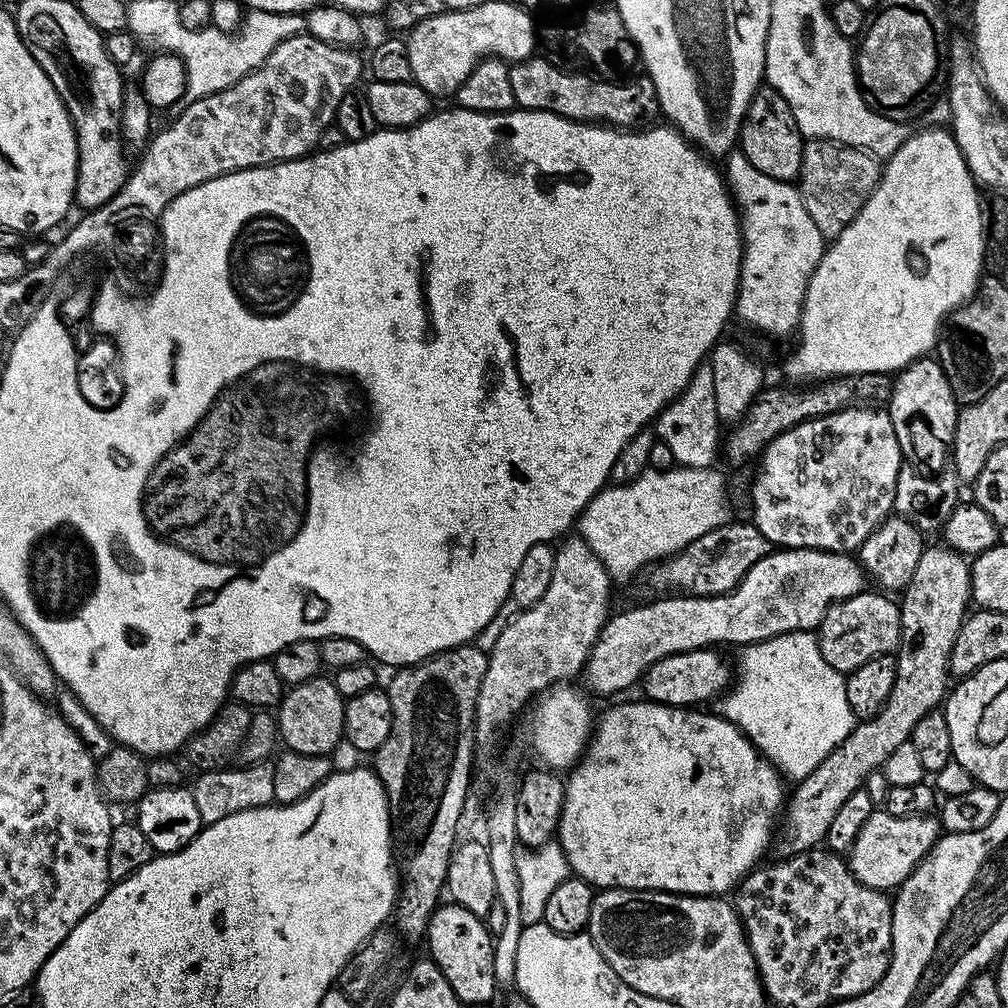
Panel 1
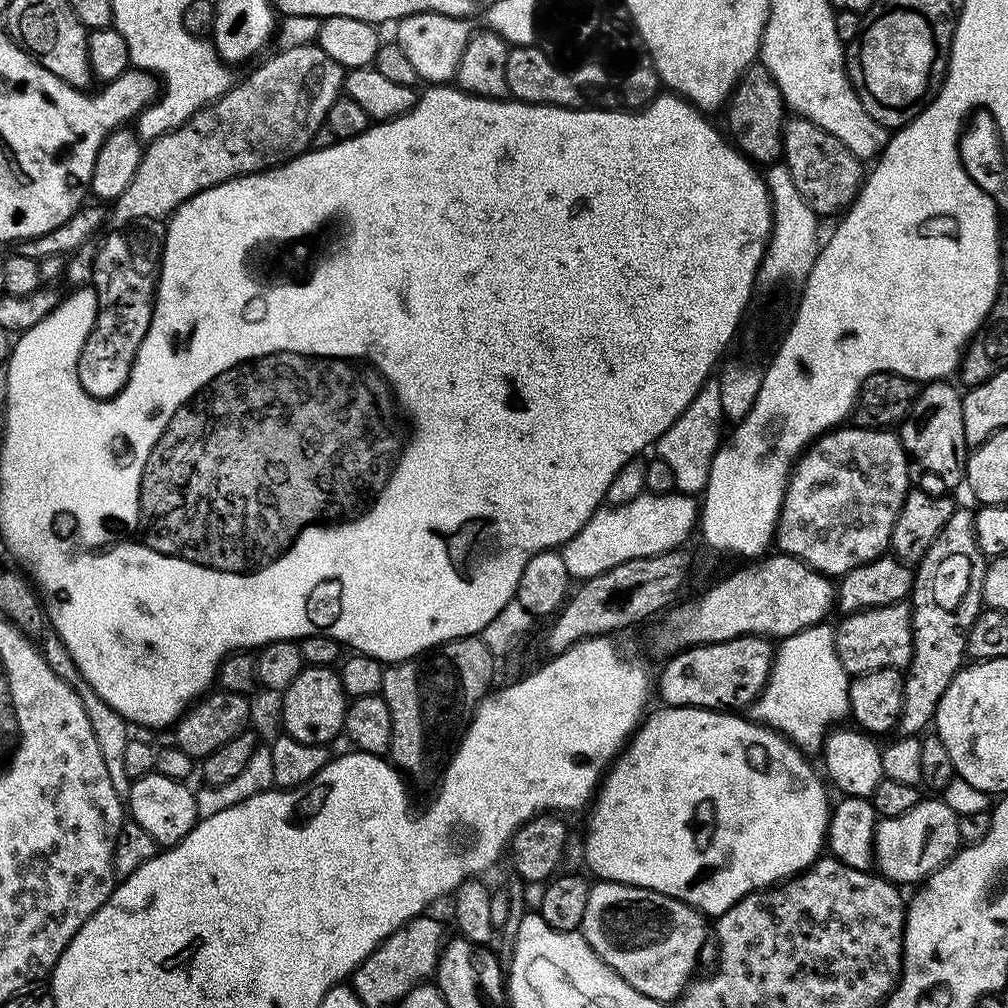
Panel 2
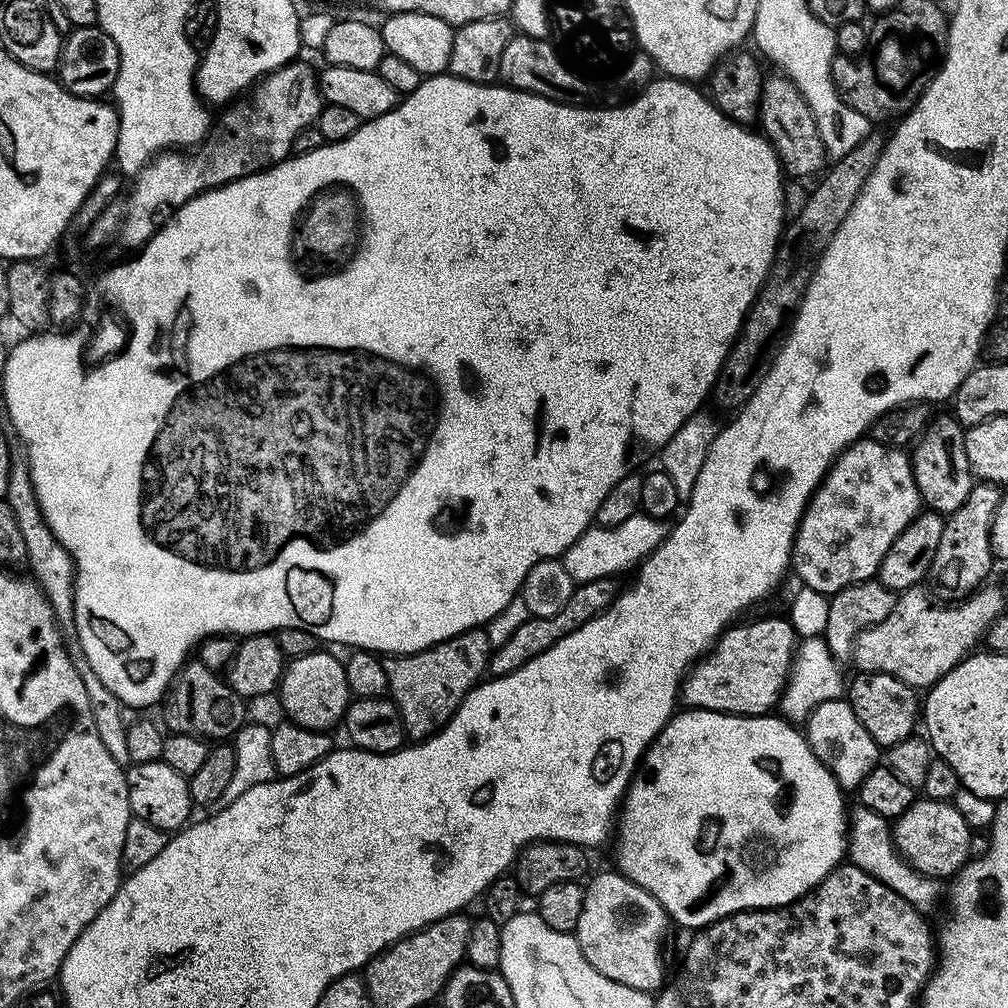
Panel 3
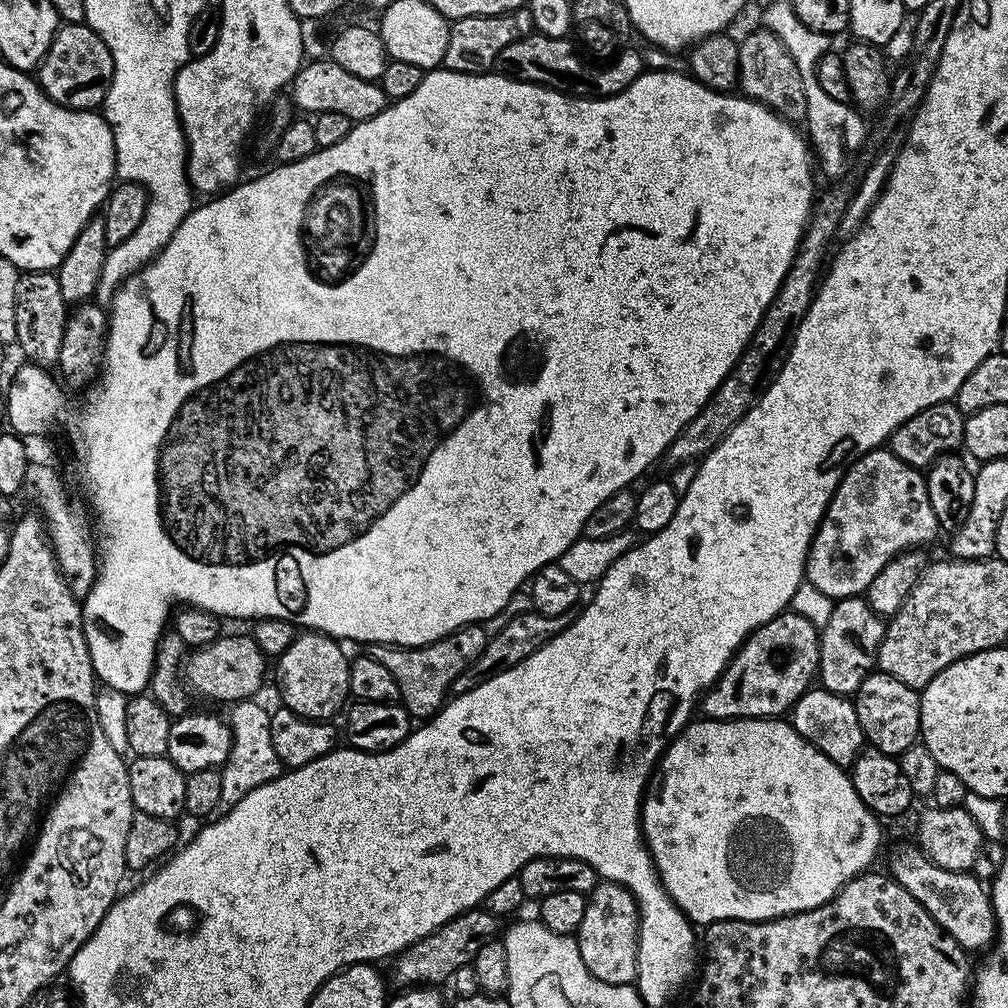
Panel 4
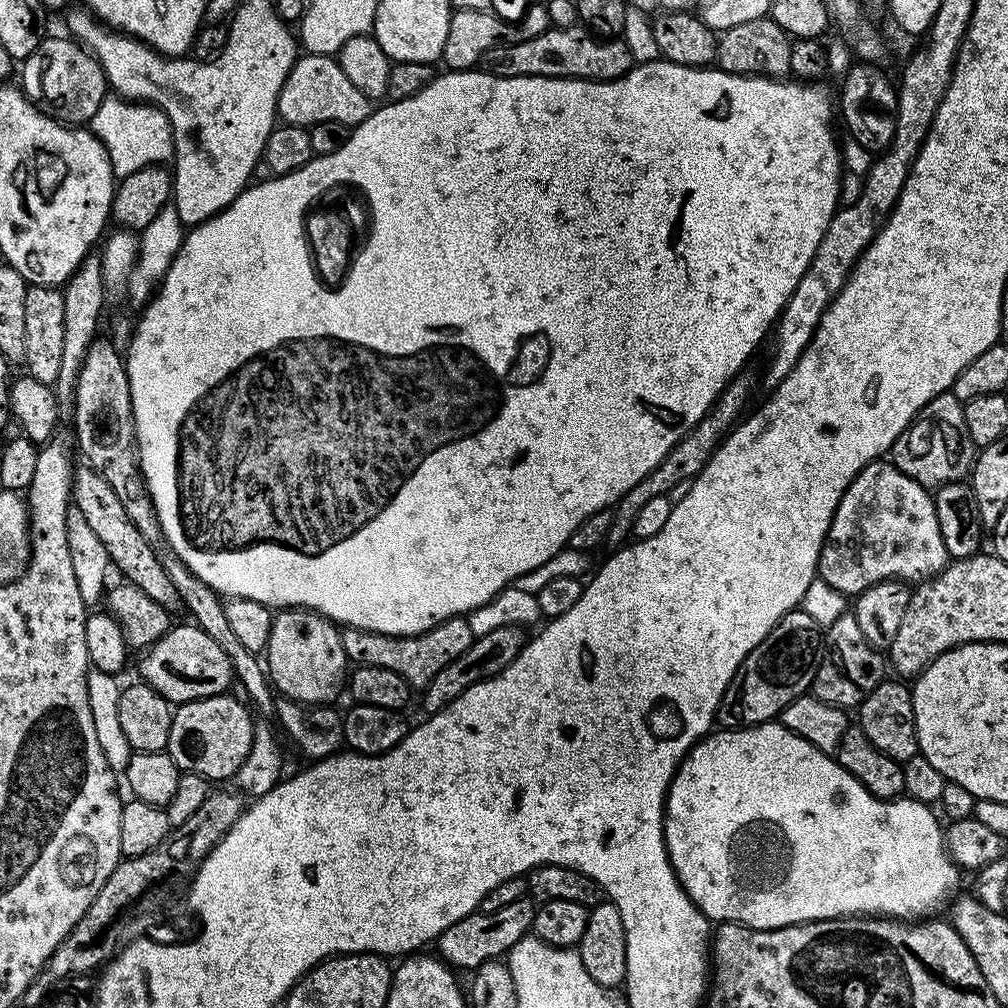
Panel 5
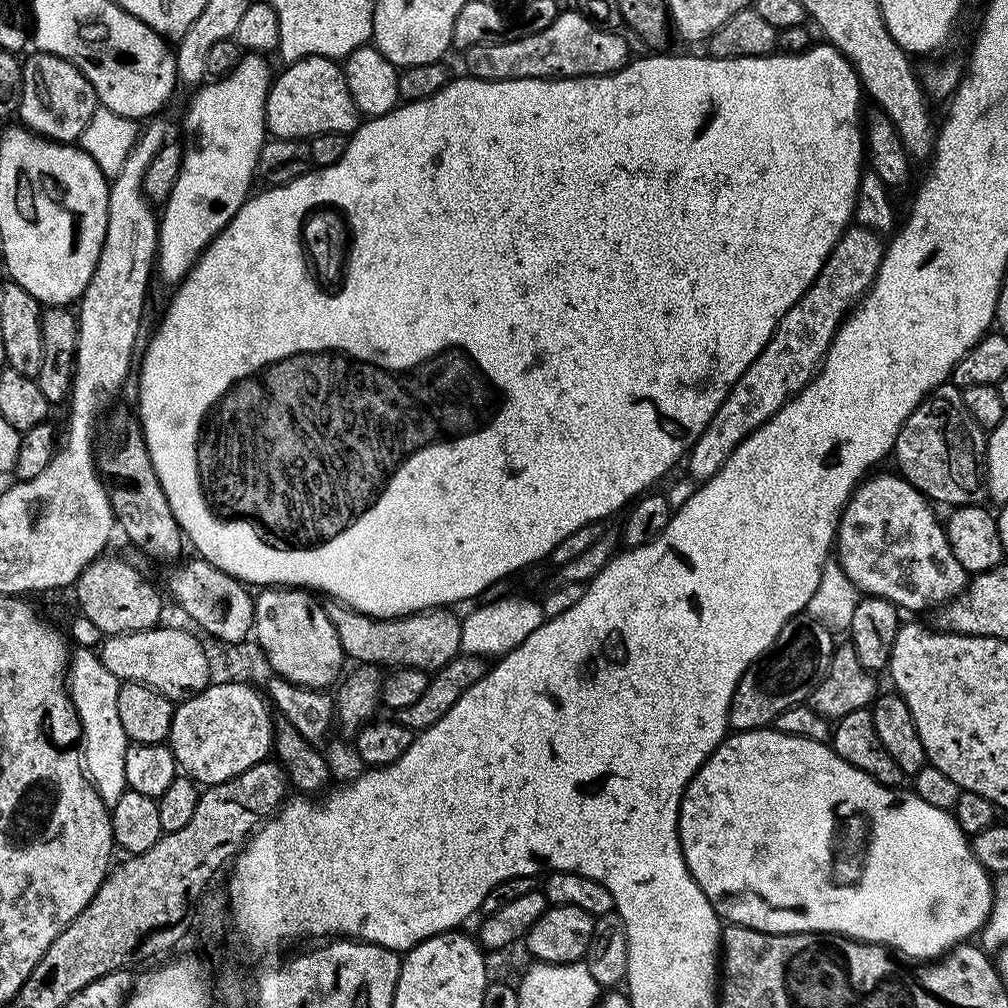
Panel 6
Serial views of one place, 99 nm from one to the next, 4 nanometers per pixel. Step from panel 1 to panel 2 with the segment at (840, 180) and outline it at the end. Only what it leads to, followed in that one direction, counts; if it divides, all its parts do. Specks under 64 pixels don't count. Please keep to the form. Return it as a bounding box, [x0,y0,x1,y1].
[782,115,866,218]

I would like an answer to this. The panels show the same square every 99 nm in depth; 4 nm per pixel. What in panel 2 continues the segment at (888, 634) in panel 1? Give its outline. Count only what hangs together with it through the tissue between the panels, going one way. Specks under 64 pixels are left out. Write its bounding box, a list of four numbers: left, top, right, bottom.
[835,602,912,674]

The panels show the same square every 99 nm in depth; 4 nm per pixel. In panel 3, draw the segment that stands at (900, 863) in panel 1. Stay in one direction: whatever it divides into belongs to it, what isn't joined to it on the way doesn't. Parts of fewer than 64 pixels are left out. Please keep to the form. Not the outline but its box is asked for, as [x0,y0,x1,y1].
[892,798,972,878]

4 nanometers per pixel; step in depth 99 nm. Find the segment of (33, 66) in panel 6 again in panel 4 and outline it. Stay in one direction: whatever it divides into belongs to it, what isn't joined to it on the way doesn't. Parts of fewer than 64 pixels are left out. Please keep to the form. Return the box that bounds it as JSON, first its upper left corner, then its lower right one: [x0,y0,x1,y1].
[36,23,113,111]

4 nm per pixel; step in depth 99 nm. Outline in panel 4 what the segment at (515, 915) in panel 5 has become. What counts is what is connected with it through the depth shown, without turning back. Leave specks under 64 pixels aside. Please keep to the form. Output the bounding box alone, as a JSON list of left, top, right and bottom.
[392,906,501,990]

